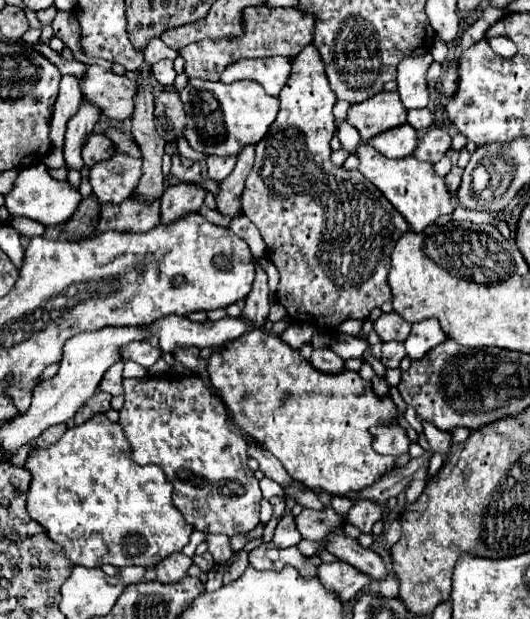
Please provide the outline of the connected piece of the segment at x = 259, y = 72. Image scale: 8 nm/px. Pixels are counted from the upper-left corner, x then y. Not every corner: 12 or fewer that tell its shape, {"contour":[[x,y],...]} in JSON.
{"contour":[[286,57],[240,59],[224,83],[252,79],[278,95],[290,75]]}

